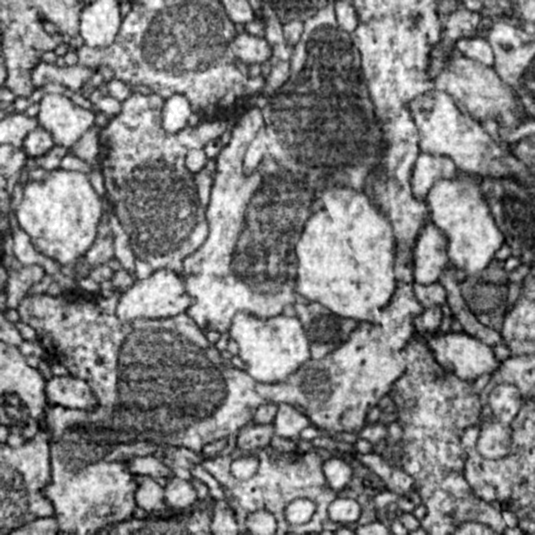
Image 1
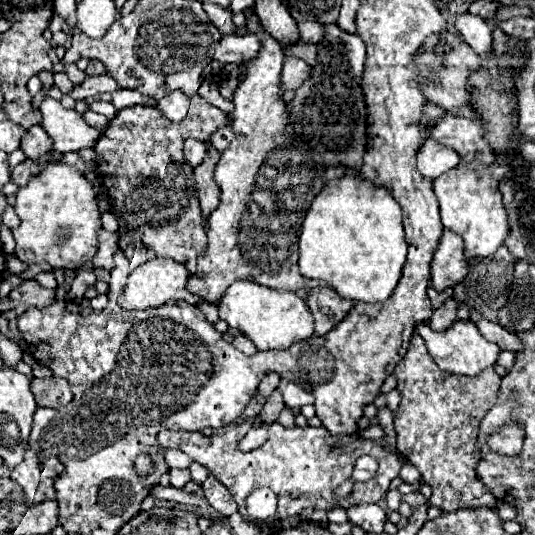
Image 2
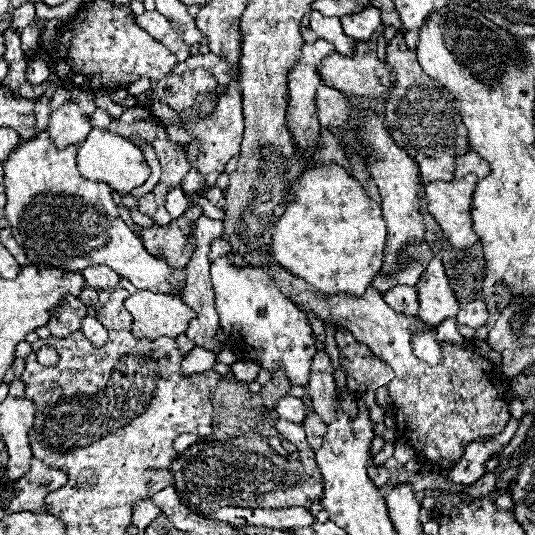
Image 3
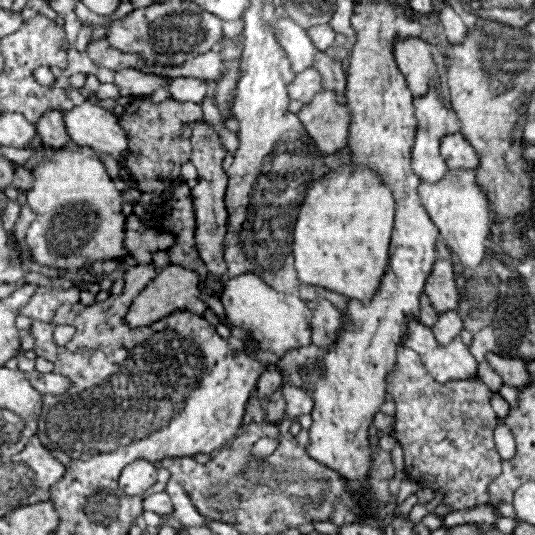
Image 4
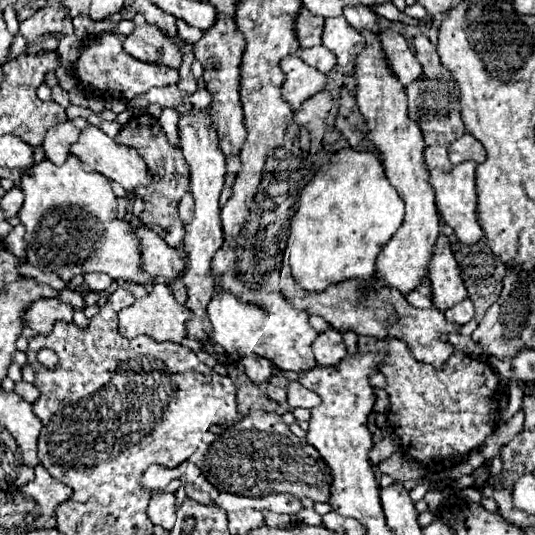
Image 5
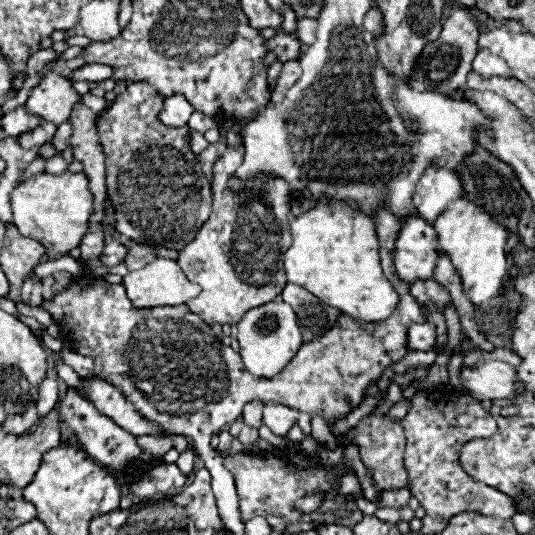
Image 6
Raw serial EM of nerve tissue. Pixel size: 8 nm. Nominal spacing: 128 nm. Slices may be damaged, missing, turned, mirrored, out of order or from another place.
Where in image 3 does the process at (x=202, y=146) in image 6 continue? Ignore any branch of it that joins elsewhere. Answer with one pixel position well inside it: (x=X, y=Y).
(x=176, y=203)

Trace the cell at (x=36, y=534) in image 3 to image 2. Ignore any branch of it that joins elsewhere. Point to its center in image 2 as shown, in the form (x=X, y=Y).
(x=41, y=519)

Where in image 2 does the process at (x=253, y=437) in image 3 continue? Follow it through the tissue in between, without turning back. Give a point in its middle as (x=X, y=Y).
(x=305, y=462)

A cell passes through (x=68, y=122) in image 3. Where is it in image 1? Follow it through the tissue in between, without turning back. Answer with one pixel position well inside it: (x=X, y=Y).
(x=39, y=142)

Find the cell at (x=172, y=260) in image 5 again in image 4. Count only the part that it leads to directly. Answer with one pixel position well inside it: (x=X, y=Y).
(x=144, y=242)

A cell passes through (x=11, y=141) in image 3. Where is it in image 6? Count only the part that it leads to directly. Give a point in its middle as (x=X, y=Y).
(x=19, y=121)

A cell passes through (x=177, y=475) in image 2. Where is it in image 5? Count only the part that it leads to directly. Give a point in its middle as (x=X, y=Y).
(x=162, y=510)

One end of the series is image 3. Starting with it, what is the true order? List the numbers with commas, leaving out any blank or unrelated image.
3, 5, 4, 2, 1, 6

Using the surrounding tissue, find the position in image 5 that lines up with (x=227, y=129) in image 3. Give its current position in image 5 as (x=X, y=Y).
(x=233, y=143)

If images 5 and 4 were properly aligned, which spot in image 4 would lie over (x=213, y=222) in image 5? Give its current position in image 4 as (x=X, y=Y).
(x=222, y=198)

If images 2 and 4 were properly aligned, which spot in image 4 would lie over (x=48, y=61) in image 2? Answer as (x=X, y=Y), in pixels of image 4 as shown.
(x=53, y=50)

